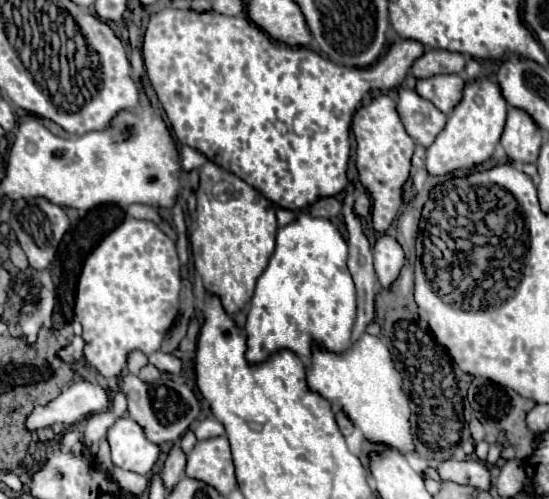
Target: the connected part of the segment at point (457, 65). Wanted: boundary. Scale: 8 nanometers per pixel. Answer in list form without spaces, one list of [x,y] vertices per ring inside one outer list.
[[[428,49],[424,57],[420,57],[412,65],[412,75],[416,79],[428,79],[440,73],[462,73],[466,59],[462,53],[442,51],[442,49]]]

